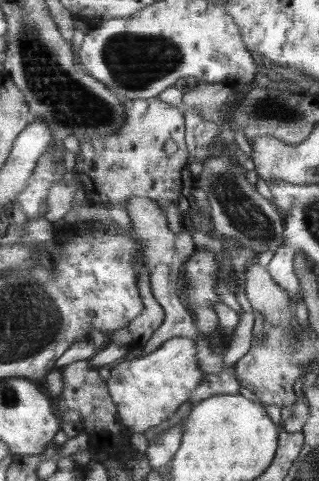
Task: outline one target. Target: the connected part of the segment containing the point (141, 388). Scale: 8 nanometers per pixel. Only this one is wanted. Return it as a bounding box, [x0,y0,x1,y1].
[109,338,204,433]

